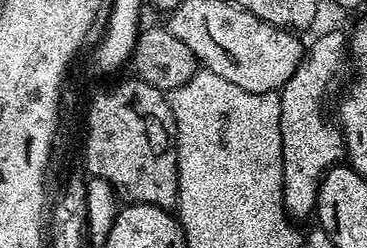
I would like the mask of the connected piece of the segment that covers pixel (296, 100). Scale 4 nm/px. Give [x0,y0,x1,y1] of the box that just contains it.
[279,32,350,222]

